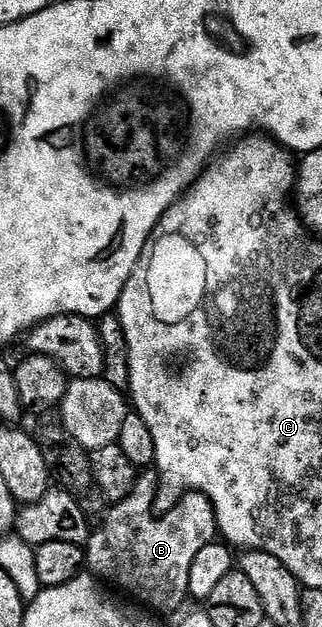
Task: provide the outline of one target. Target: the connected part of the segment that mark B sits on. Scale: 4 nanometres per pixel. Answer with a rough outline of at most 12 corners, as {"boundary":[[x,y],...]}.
{"boundary":[[139,478],[84,550],[89,570],[154,611],[178,611],[219,534],[189,494],[154,519]]}

